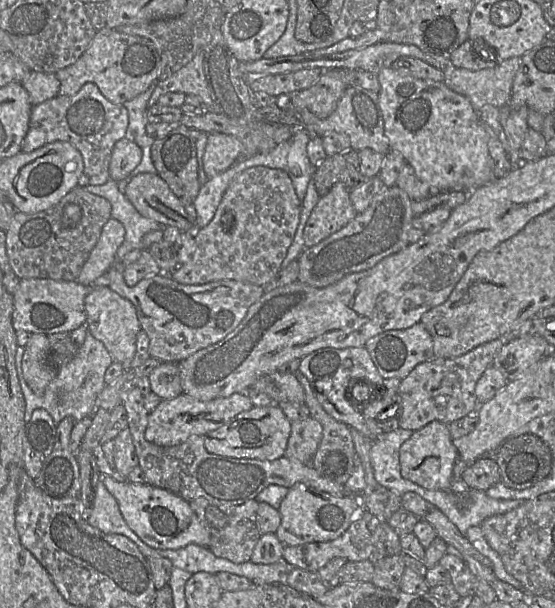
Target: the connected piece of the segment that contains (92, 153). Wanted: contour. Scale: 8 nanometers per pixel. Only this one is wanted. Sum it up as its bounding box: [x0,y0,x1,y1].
[21,83,127,185]

